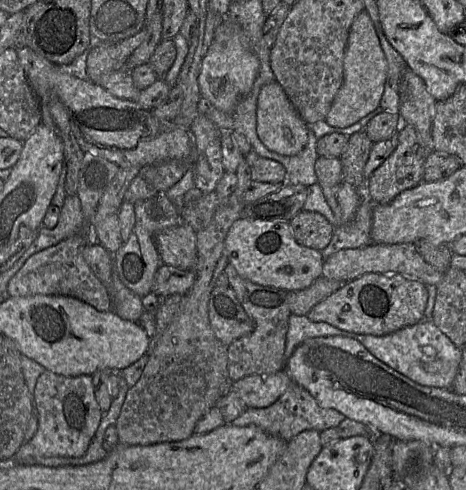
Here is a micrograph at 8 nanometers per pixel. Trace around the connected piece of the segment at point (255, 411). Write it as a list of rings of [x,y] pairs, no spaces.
[[[292,383],[272,405],[266,408],[247,408],[230,424],[234,426],[255,425],[266,433],[288,442],[306,430],[322,432],[328,428],[337,428],[344,419],[345,416],[343,414],[335,409],[320,406],[307,390]]]

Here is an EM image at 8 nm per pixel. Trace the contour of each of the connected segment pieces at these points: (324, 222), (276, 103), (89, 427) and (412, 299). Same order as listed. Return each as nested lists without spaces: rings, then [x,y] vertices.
[[[305,210],[297,213],[289,225],[299,245],[320,252],[329,244],[335,229],[323,215]]]
[[[276,80],[262,86],[258,95],[256,131],[261,142],[270,151],[280,155],[297,155],[307,144],[308,125],[302,120]]]
[[[45,369],[37,379],[32,398],[38,418],[37,431],[28,442],[21,445],[15,457],[82,456],[87,451],[103,414],[95,399],[92,376],[65,377]]]
[[[367,273],[347,283],[317,303],[306,317],[356,334],[381,336],[423,320],[427,305],[426,285],[402,274]]]

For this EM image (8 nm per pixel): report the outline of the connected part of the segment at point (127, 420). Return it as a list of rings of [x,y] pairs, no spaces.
[[[245,156],[242,157],[236,171],[237,175],[237,185],[235,190],[229,195],[229,197],[225,198],[225,202],[222,206],[218,208],[216,211],[212,221],[209,223],[209,225],[196,232],[196,243],[197,243],[197,264],[195,266],[195,274],[196,274],[196,280],[190,291],[184,295],[184,298],[181,301],[179,310],[172,320],[172,322],[169,324],[169,326],[165,329],[161,337],[159,338],[153,352],[149,355],[149,360],[146,364],[146,367],[136,383],[136,385],[132,386],[128,389],[125,400],[123,402],[123,405],[121,407],[120,414],[118,416],[118,419],[116,421],[115,427],[118,435],[118,442],[120,444],[124,445],[151,445],[156,443],[163,443],[163,442],[176,442],[176,441],[182,441],[185,439],[188,439],[188,437],[191,437],[194,434],[194,428],[198,420],[207,413],[211,408],[216,406],[216,403],[222,398],[222,396],[225,395],[227,392],[227,388],[230,384],[229,381],[229,375],[228,375],[228,350],[227,346],[225,346],[222,342],[220,342],[217,337],[215,336],[210,323],[209,323],[209,317],[208,317],[208,303],[210,294],[213,290],[213,288],[216,286],[216,281],[218,276],[224,271],[225,266],[228,263],[227,260],[227,254],[224,246],[226,235],[232,226],[232,224],[238,220],[242,215],[242,210],[244,208],[243,204],[243,194],[250,185],[252,178],[251,178],[251,169],[250,166],[247,164],[247,160]]]

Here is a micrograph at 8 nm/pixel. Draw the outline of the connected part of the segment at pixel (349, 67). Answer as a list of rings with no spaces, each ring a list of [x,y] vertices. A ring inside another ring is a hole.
[[[361,11],[349,29],[343,57],[343,82],[325,122],[332,127],[346,128],[379,107],[387,77],[387,61],[381,49],[373,23],[366,11]]]

